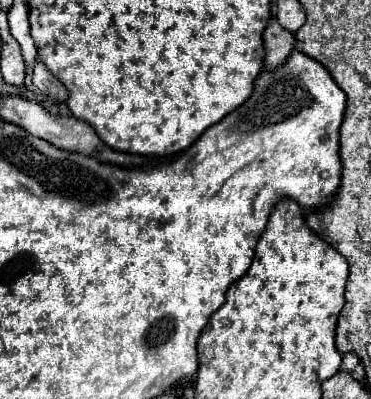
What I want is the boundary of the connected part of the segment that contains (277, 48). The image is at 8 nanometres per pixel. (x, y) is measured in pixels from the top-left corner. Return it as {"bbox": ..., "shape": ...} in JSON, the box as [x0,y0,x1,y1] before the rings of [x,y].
{"bbox":[263,16,295,70],"shape":[[[271,16],[269,24],[267,24],[263,40],[265,40],[265,52],[267,52],[265,70],[273,70],[279,64],[283,64],[287,60],[287,54],[291,54],[293,42],[295,42],[293,34],[287,32],[285,28],[281,28],[275,16]]]}

